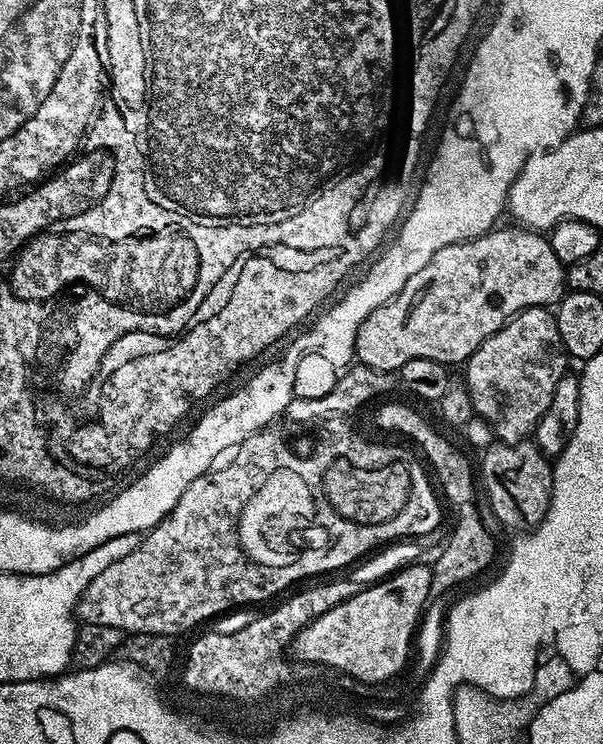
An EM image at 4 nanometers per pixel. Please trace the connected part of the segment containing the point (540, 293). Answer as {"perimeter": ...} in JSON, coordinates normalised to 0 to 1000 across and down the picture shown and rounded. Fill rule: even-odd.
{"perimeter":[[[867,304],[829,305],[818,305],[803,317],[726,336],[693,368],[680,368],[673,384],[667,384],[652,403],[620,415],[599,433],[590,445],[589,483],[605,495],[648,501],[680,487],[680,481],[713,481],[745,492],[768,491],[813,449],[842,434],[856,421],[920,410],[939,392],[939,358],[925,341],[919,341],[907,316]]]}

